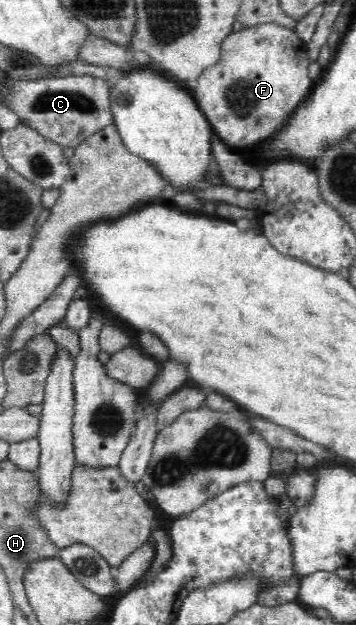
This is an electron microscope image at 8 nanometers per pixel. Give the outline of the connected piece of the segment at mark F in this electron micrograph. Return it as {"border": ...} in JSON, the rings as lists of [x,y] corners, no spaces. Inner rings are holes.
{"border":[[[276,23],[243,28],[238,33],[230,34],[221,43],[221,58],[218,63],[202,71],[194,86],[194,99],[198,107],[210,122],[213,134],[230,147],[244,147],[261,143],[268,136],[274,135],[284,126],[287,118],[302,103],[313,86],[309,75],[311,62],[307,57],[307,46],[297,35],[296,30],[287,30]]]}

